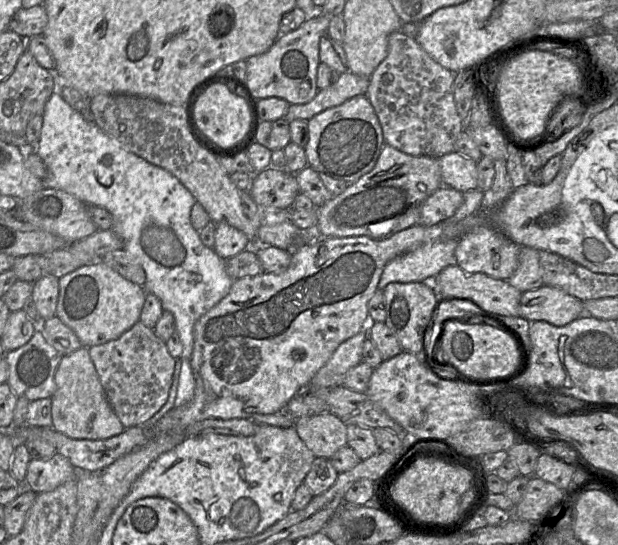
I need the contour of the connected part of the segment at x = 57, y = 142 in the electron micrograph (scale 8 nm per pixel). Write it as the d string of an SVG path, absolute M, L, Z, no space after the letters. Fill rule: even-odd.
M59 91L53 92L45 104L42 130L37 148L37 154L45 163L48 171L46 178L42 180L44 188L63 190L87 205L96 205L98 207L105 208L112 215L113 225L111 230L121 238L121 240L123 241L123 249L138 259L146 273L146 282L143 286L145 291L157 296L161 301L163 310L169 311L173 314L175 319L175 328L179 332L179 337L183 345L183 351L180 357L180 378L174 407L180 407L189 403L194 397L196 388L196 381L194 379L194 374L191 366L191 358L194 348L194 325L201 316L211 310L229 293L231 286L235 281L226 272L227 259L221 258L213 248L206 247L200 239L199 232L196 231L191 225L191 210L196 202L196 199L190 193L190 191L178 180L178 178L176 178L176 176L171 174L169 171L157 165L154 165L146 161L142 157L134 154L133 152L125 149L118 140L109 136L94 121L87 120L82 113L72 108L63 99Z

